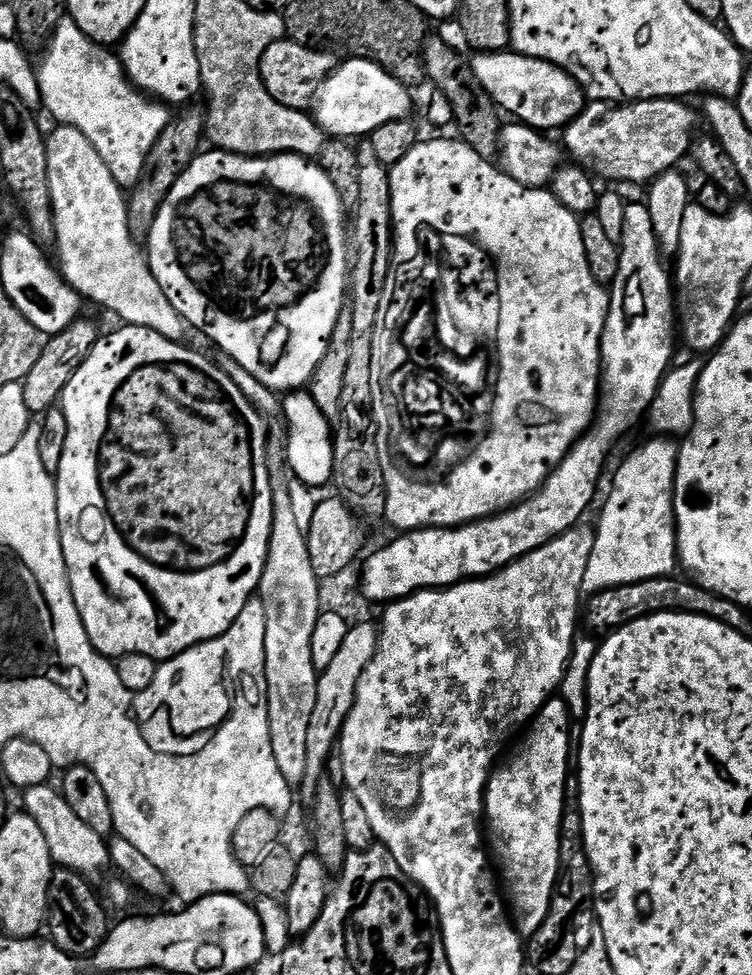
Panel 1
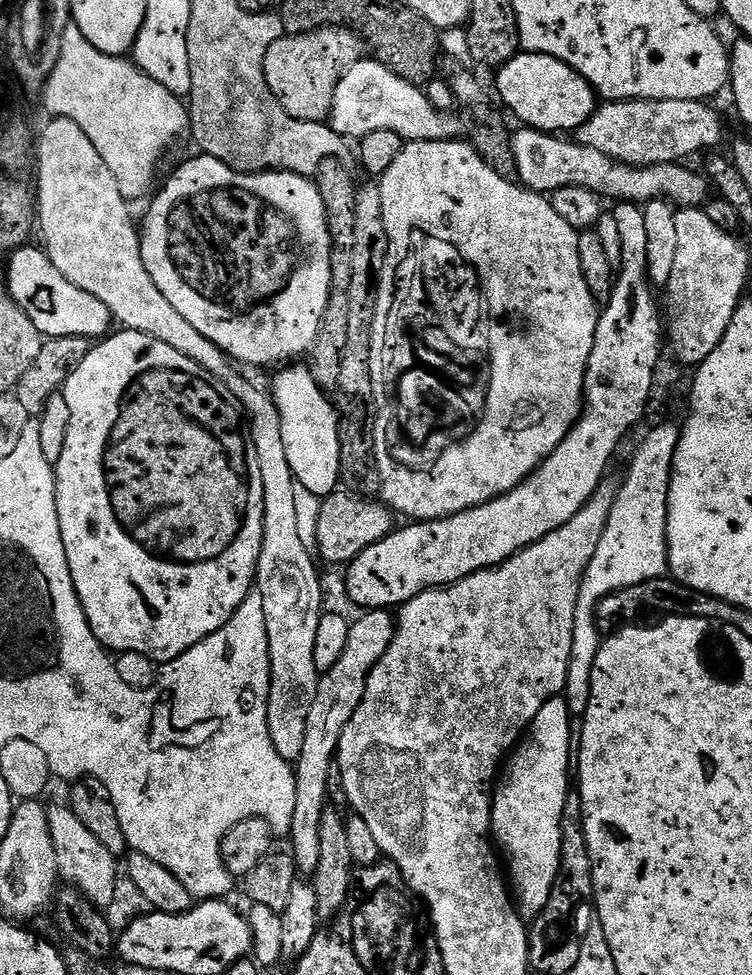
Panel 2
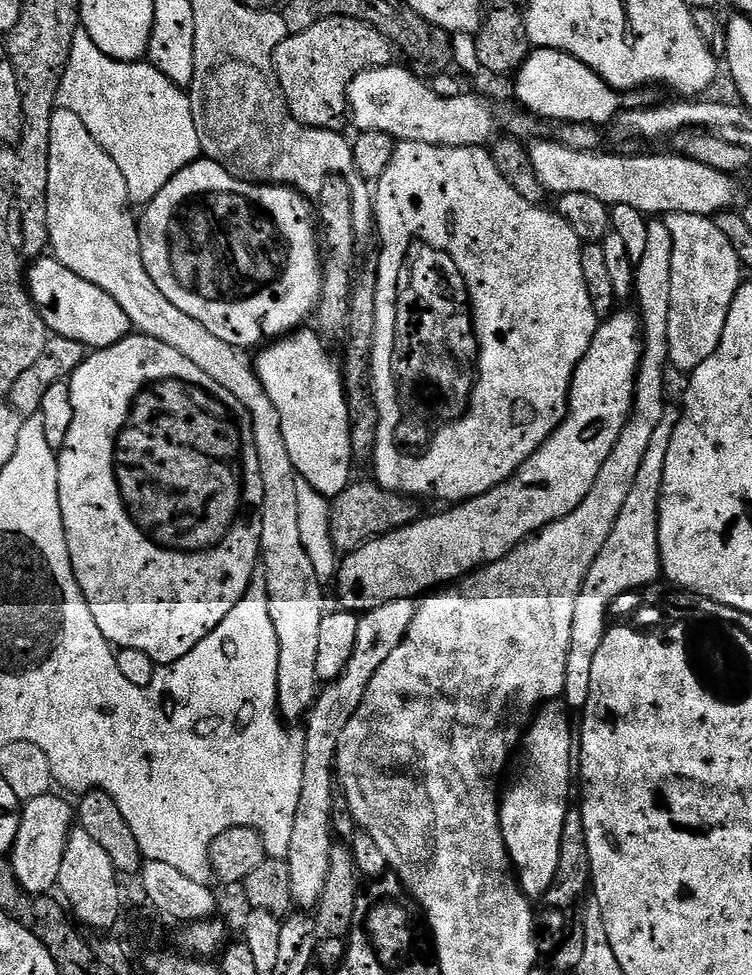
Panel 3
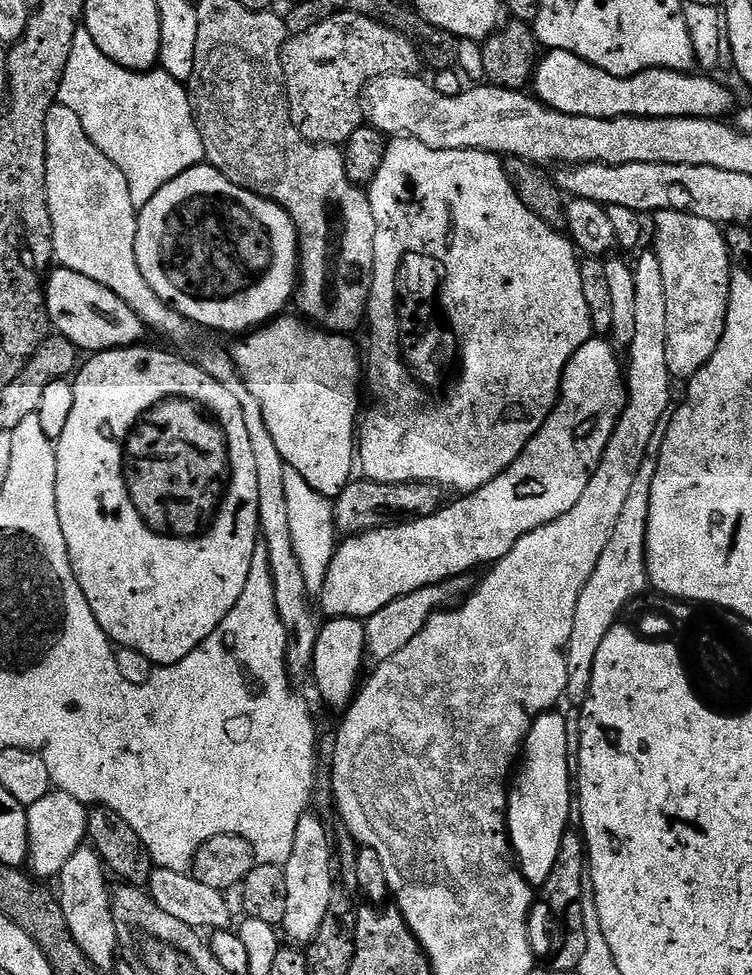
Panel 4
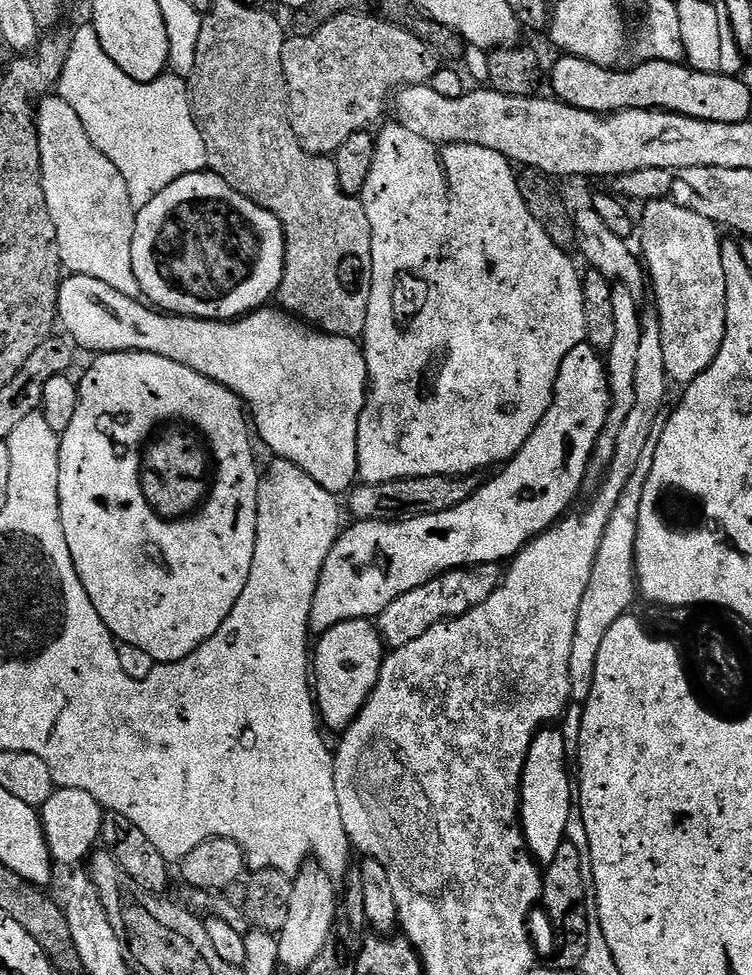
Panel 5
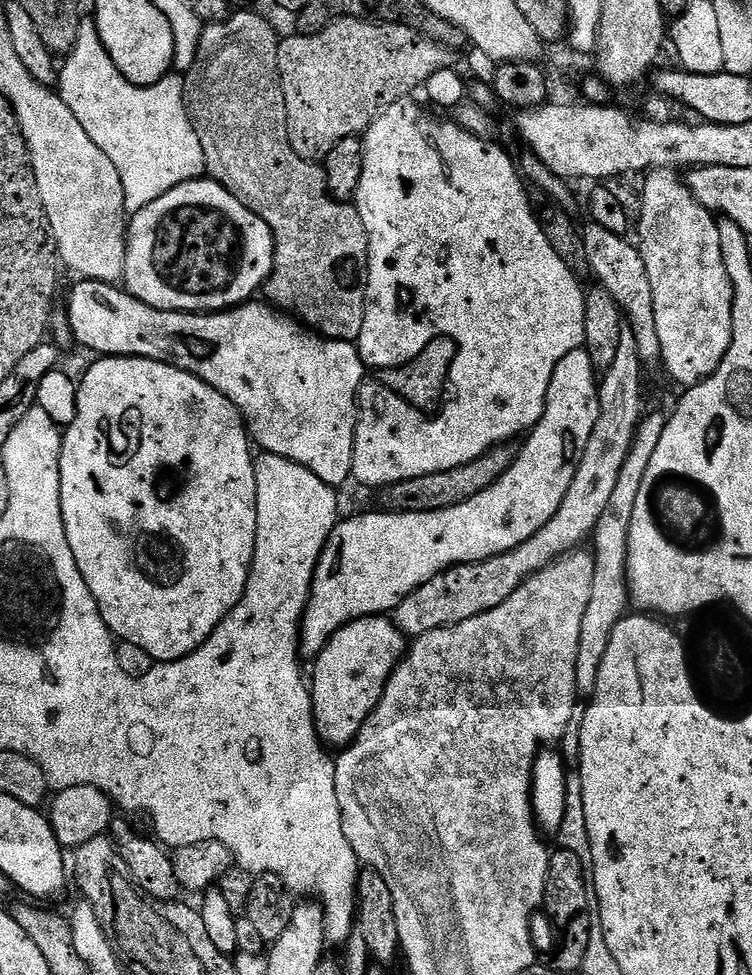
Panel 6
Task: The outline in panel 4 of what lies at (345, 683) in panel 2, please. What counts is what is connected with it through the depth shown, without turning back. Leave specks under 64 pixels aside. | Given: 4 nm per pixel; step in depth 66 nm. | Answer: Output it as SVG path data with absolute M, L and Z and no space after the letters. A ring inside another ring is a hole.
M471 575L451 576L450 579L444 580L441 584L431 584L422 590L414 590L414 594L406 594L390 606L382 606L378 614L369 616L364 629L366 630L366 646L368 647L367 655L373 656L373 661L389 660L402 650L426 626L426 622L441 610L455 608L468 599L474 588L474 580ZM306 814L298 822L298 830L296 831L296 834L294 836L294 850L290 852L290 858L282 866L284 869L284 873L286 874L286 918L284 919L284 923L282 925L282 932L285 937L287 937L286 935L288 935L289 938L292 939L289 941L295 942L300 946L307 946L312 943L312 939L316 937L316 935L318 934L318 930L322 926L322 920L326 918L326 910L330 910L332 895L334 895L334 893L338 891L338 880L334 875L334 844L330 839L330 828L328 830L327 826L324 825L318 817L312 815L313 814Z

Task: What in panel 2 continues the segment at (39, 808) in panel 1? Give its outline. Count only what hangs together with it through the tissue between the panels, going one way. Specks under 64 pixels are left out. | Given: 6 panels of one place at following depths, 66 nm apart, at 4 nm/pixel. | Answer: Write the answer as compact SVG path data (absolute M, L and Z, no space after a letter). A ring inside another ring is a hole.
M67 803L51 805L48 808L48 821L50 822L51 837L54 838L54 858L58 862L60 880L65 885L80 891L97 908L108 910L108 907L116 900L117 857L112 856L110 850L106 850L106 846L102 846L102 842L98 842L98 838L94 838L94 834L90 834L90 830L86 830L86 826L79 820L78 814L74 814Z

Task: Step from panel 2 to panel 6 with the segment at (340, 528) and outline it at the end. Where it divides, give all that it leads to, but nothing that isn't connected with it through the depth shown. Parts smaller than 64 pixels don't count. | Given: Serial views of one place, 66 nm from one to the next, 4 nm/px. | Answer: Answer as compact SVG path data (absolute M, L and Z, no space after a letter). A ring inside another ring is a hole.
M497 446L482 454L474 462L463 464L454 470L422 474L422 478L406 478L406 482L388 484L385 488L379 489L379 507L385 512L433 512L458 506L474 498L474 494L478 494L498 478L502 478L502 474L506 474L506 470L510 470L510 466L516 461L517 455L515 447Z

